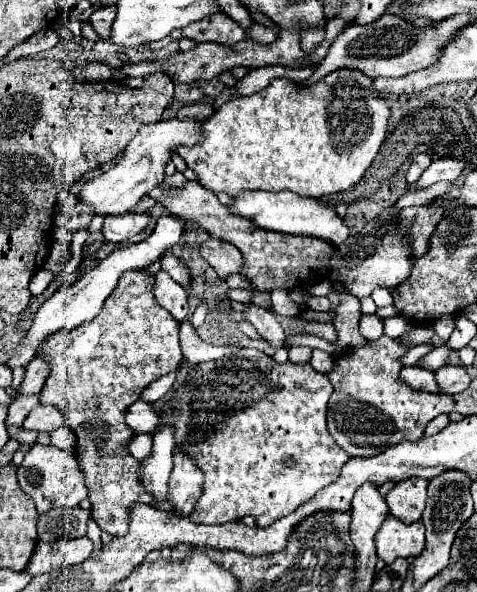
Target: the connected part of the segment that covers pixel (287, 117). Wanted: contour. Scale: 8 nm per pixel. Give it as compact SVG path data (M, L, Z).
M348 68L328 74L310 88L298 88L286 78L276 78L258 94L226 102L206 120L206 140L198 144L198 148L178 148L178 156L196 172L204 188L214 194L226 192L232 198L244 190L290 190L310 198L344 192L360 182L386 138L390 110L386 100L370 92L370 84L372 78Z

